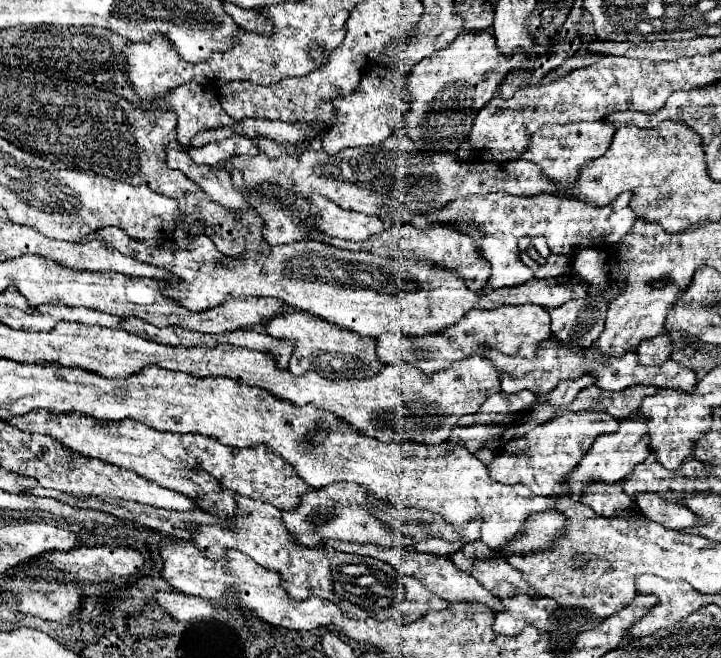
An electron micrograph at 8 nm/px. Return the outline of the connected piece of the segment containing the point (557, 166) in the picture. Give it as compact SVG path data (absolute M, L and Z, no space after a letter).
M597 120L597 122L575 122L575 124L545 124L541 126L539 132L535 132L529 140L529 146L521 158L527 158L529 162L535 162L543 168L543 172L553 180L559 182L559 186L569 188L575 178L579 176L579 168L585 166L587 162L599 158L605 154L613 140L615 130L607 126L607 122Z

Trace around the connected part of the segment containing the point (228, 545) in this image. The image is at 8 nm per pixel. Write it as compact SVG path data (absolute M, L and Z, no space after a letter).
M195 470L195 482L213 496L215 504L221 510L231 510L231 522L237 526L235 530L225 530L221 526L203 526L193 530L193 540L201 552L215 556L217 560L225 556L227 550L239 550L255 560L259 566L273 570L281 576L281 586L293 600L305 600L309 596L321 596L335 602L347 618L355 620L389 620L395 624L409 624L423 618L429 612L429 600L439 598L431 594L419 580L411 576L397 578L397 570L381 560L337 552L327 546L307 548L295 542L289 530L283 524L281 510L275 506L253 500L253 498L235 498L235 494L223 490L215 478L203 474L203 470Z

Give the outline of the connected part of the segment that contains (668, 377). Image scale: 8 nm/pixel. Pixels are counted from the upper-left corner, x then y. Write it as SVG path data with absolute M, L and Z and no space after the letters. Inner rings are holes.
M675 360L663 364L663 386L661 388L691 392L695 390L695 384L697 384L697 376L689 368L683 368Z

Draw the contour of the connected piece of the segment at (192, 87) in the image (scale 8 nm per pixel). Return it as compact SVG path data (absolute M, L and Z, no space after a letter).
M189 82L171 90L171 94L159 100L153 100L151 106L169 108L177 112L179 116L177 140L183 142L183 146L187 146L187 142L191 142L191 138L201 130L219 128L235 122L221 108L217 92L213 88L205 88L195 82Z

